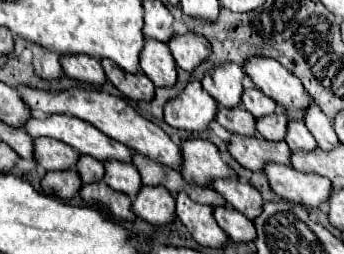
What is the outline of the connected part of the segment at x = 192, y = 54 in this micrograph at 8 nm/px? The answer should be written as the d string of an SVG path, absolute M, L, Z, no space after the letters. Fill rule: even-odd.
M187 31L185 35L175 33L167 45L171 49L171 55L173 55L177 67L181 67L185 71L193 71L193 67L199 65L201 61L205 61L205 57L211 51L209 41L203 35L197 35L191 31Z

